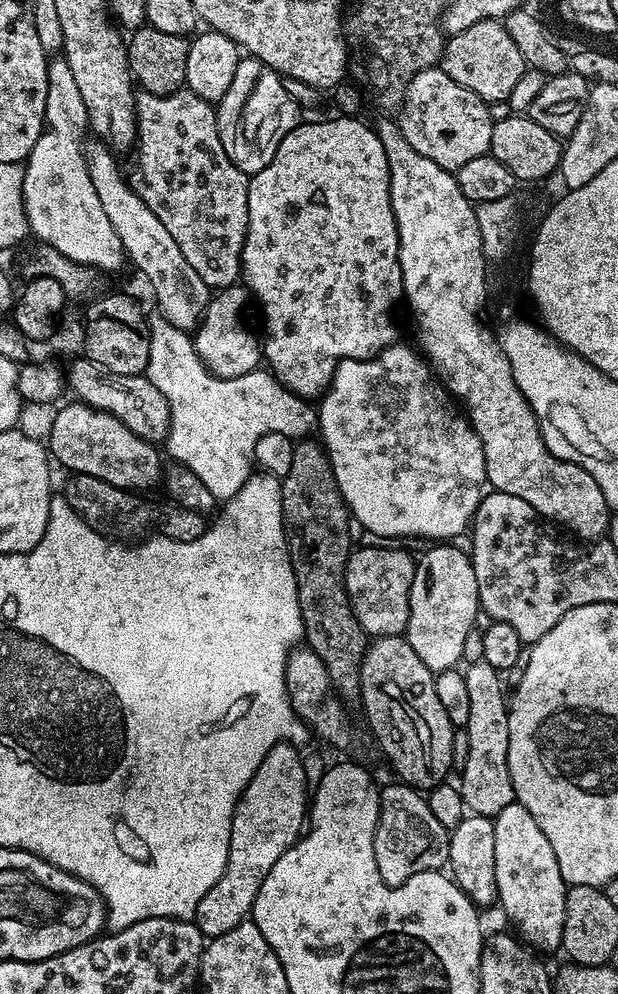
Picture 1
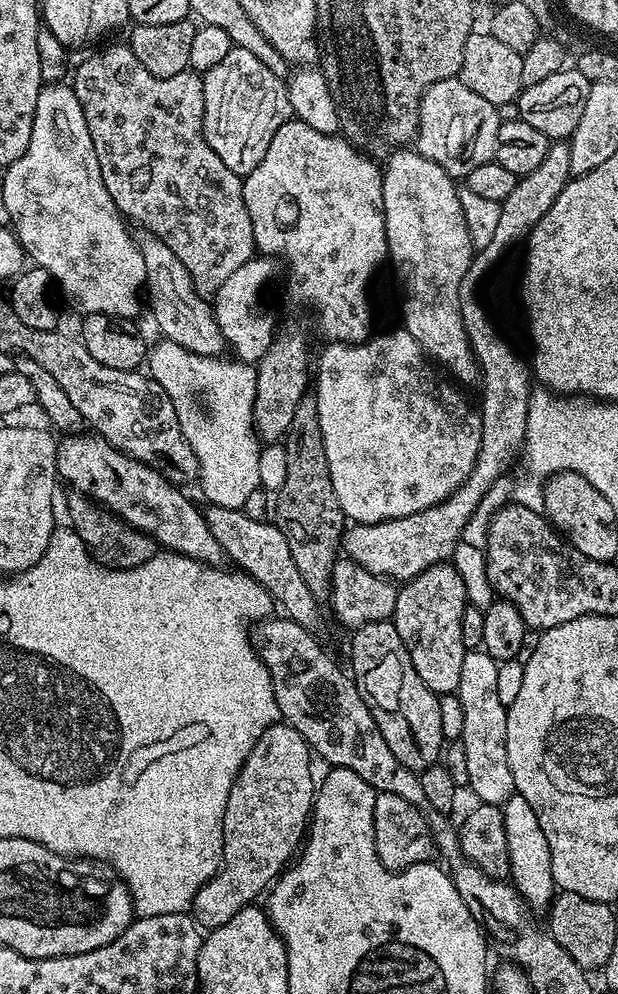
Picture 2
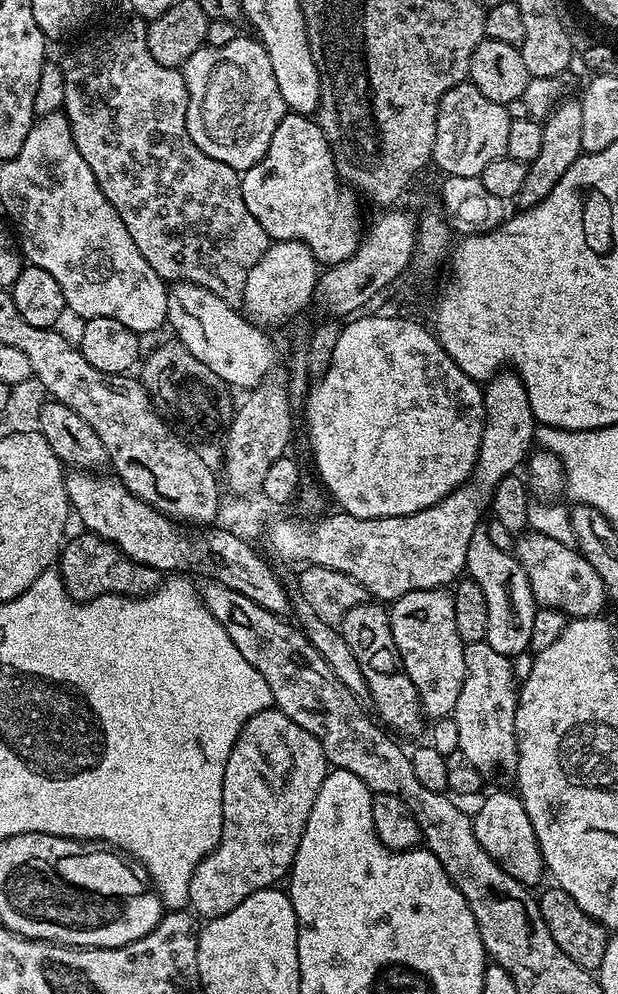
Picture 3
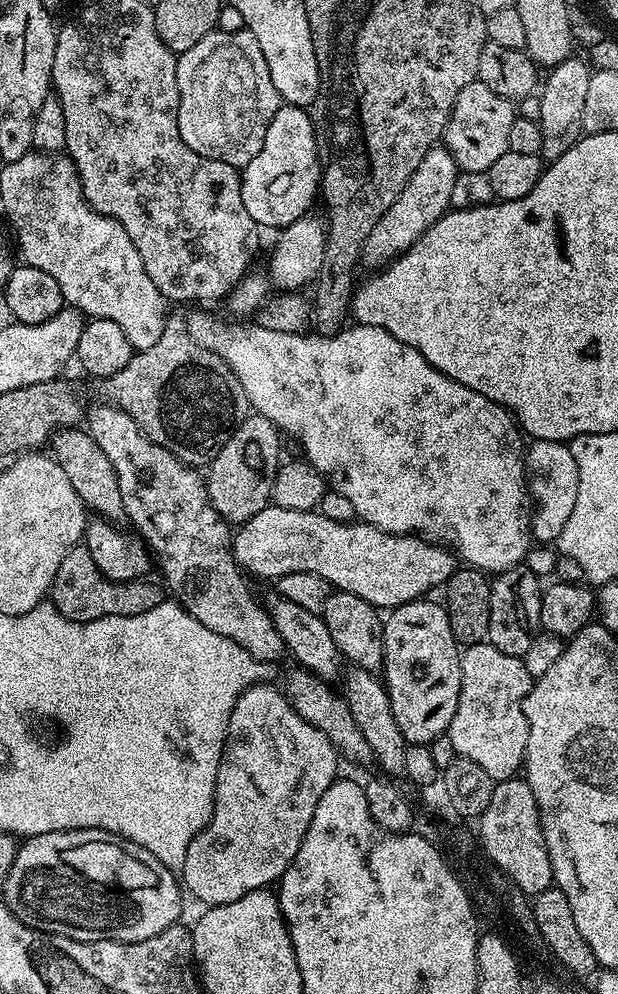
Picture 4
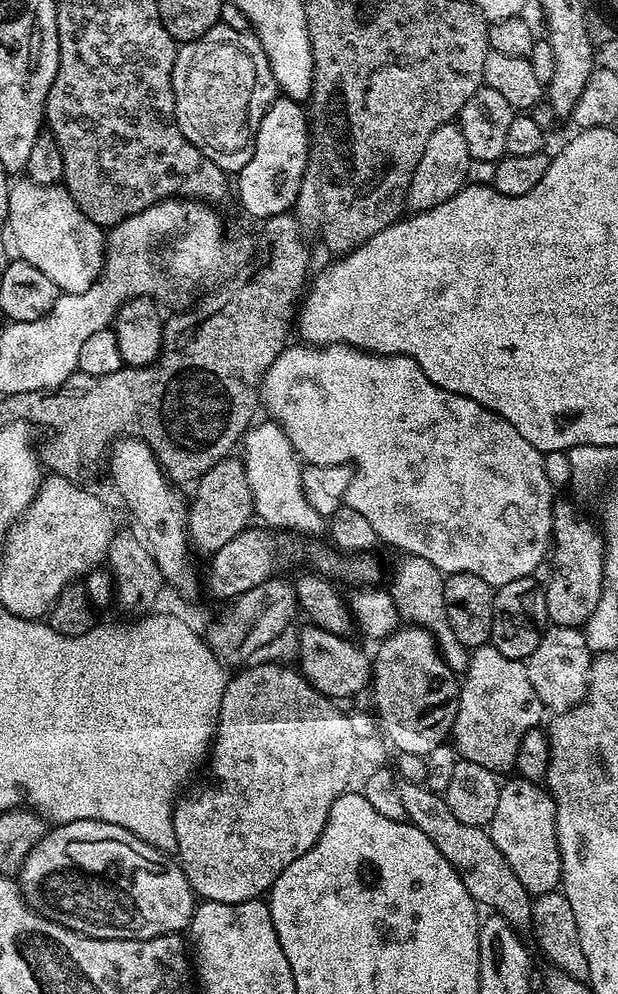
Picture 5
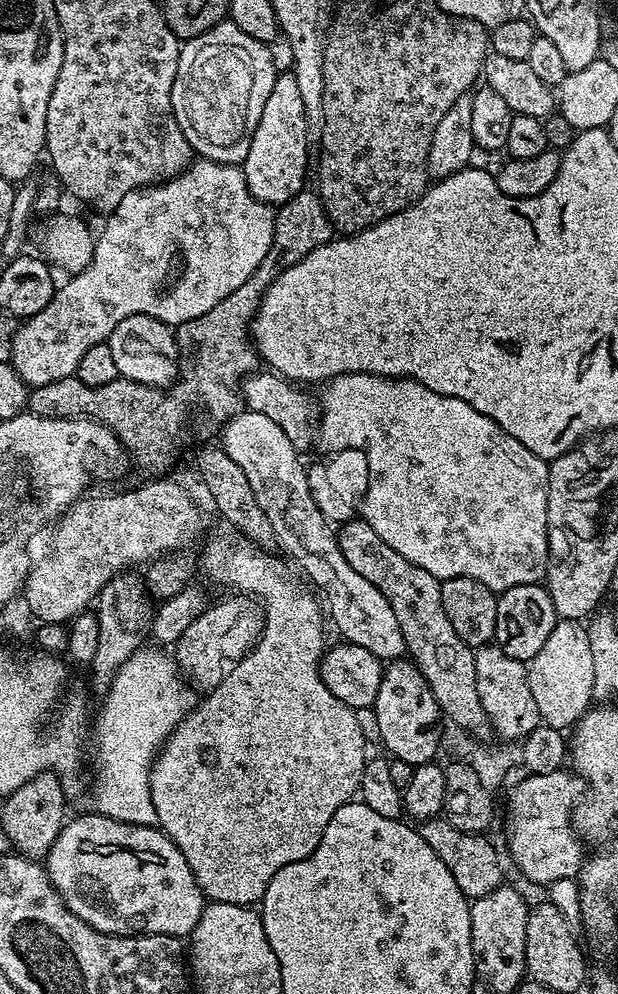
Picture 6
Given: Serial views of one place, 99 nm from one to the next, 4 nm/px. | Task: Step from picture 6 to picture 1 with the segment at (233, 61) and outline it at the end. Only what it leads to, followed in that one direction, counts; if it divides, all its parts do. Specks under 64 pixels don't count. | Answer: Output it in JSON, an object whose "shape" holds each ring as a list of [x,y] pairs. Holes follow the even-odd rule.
{"shape":[[[255,58],[240,59],[238,70],[234,70],[234,78],[226,94],[222,94],[215,105],[215,110],[218,138],[222,138],[226,158],[230,158],[230,162],[250,178],[256,176],[258,170],[266,170],[266,166],[270,166],[282,138],[286,138],[298,123],[298,105],[290,94],[286,94],[280,73]]]}

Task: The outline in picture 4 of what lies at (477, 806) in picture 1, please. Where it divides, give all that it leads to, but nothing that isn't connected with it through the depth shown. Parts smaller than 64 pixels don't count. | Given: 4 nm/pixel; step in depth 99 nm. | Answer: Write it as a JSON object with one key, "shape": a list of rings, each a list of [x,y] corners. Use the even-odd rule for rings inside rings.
{"shape":[[[487,642],[467,645],[460,658],[462,690],[458,710],[446,735],[461,760],[478,762],[486,774],[497,782],[513,779],[524,767],[528,745],[528,723],[524,699],[530,694],[534,677],[529,674],[523,659],[502,654]]]}

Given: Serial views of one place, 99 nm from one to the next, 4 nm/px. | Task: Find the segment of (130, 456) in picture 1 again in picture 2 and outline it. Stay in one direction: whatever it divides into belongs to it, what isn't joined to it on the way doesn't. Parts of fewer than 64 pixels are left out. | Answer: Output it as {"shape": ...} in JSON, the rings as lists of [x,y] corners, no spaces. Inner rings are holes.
{"shape":[[[65,435],[56,445],[56,475],[69,484],[69,489],[88,496],[130,527],[145,532],[161,549],[205,562],[225,559],[222,546],[206,526],[203,511],[196,509],[177,485],[158,470],[119,452],[105,436],[84,435]]]}

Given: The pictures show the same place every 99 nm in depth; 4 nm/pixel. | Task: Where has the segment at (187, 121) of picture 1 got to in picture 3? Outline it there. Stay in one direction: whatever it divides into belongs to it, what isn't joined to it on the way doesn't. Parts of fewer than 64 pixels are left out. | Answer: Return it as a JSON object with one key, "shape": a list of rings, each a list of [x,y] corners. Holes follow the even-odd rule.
{"shape":[[[129,15],[129,20],[124,20],[121,24],[116,24],[113,28],[108,28],[105,32],[100,32],[97,36],[89,38],[85,44],[80,44],[65,60],[62,60],[64,69],[64,81],[66,82],[66,98],[62,109],[70,122],[70,130],[74,134],[74,142],[78,146],[78,152],[82,158],[86,158],[86,166],[94,170],[94,178],[98,178],[98,186],[102,194],[118,210],[118,218],[126,222],[126,230],[130,230],[130,238],[134,238],[134,246],[142,250],[142,258],[154,266],[154,270],[165,282],[183,282],[185,284],[197,284],[222,298],[227,304],[236,306],[244,299],[246,290],[246,278],[250,270],[254,270],[254,262],[266,254],[270,238],[262,226],[258,226],[258,218],[246,210],[246,198],[242,198],[242,186],[240,185],[241,173],[236,172],[230,166],[202,154],[198,146],[188,133],[186,126],[186,110],[188,109],[188,91],[184,81],[184,73],[179,68],[162,66],[162,62],[154,62],[154,54],[150,54],[148,49],[148,24],[141,16]]]}

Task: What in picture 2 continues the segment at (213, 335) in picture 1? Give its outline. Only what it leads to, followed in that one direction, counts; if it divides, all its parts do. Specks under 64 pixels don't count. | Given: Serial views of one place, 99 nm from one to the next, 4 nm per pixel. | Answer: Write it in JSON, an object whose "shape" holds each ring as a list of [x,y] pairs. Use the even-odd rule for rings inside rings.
{"shape":[[[263,254],[257,255],[250,262],[246,262],[246,266],[234,270],[234,274],[230,274],[230,278],[226,278],[226,282],[214,292],[216,324],[224,336],[225,345],[236,351],[235,359],[243,364],[259,364],[272,345],[274,327],[272,328],[272,316],[264,305],[264,291],[276,276],[276,264],[275,259]]]}

